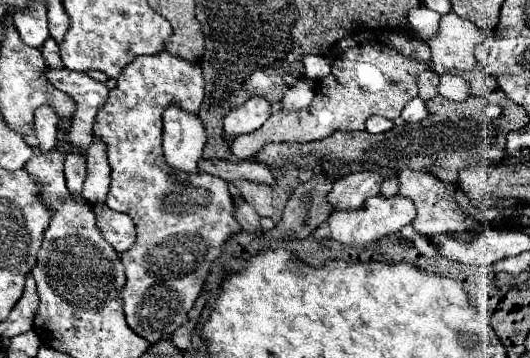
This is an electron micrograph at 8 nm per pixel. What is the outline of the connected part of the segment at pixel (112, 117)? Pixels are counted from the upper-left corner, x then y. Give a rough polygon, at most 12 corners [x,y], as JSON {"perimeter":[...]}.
{"perimeter":[[199,65],[121,71],[97,113],[129,327],[165,339],[241,233],[223,179],[177,175],[163,111],[197,115]]}

